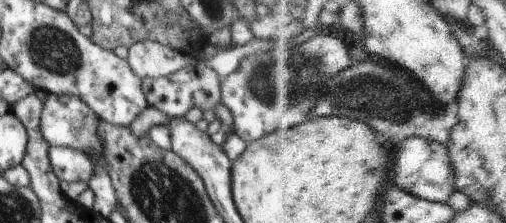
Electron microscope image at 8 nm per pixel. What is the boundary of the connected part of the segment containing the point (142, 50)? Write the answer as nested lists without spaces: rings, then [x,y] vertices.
[[[151,38],[134,43],[126,60],[140,78],[163,77],[195,65],[195,59],[189,55]]]

